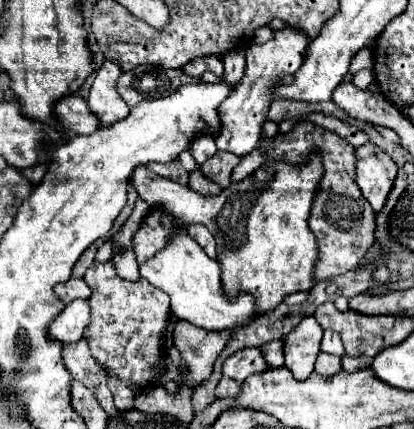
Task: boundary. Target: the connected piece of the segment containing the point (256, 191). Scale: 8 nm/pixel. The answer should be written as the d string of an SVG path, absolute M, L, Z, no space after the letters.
M313 154L309 164L291 166L285 162L275 162L269 168L259 168L255 174L241 182L231 182L219 196L201 196L193 192L189 186L181 186L163 176L153 174L145 166L139 166L133 172L133 186L139 196L153 208L159 206L173 216L177 226L187 228L189 224L203 224L209 228L217 242L217 262L221 264L221 282L225 284L225 292L233 296L233 292L249 292L257 300L257 316L273 312L285 296L309 290L313 286L313 264L317 260L317 242L313 232L307 226L309 210L313 196L317 192L319 180L323 178L321 156Z

